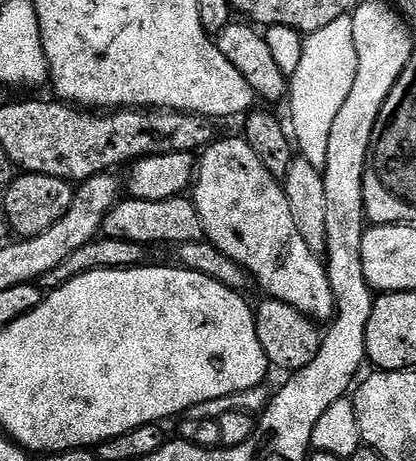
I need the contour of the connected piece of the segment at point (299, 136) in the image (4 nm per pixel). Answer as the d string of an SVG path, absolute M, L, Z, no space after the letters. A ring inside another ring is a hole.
M349 16L332 20L332 24L320 28L320 32L305 35L304 56L300 56L300 65L288 78L288 126L297 153L317 170L325 170L328 164L328 135L344 100L348 100L348 92L352 92L357 67L356 40L352 36Z

